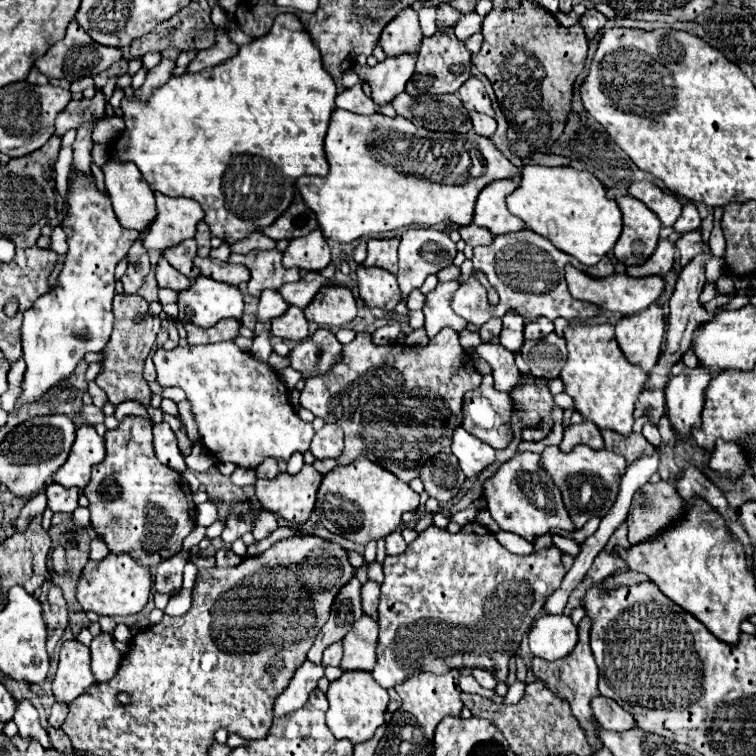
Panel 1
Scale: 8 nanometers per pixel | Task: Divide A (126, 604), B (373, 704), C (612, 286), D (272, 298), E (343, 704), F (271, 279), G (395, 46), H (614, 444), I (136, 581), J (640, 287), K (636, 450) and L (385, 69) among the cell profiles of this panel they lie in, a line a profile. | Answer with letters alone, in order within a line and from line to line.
A I
B E
C J
D
F
G
H K
L

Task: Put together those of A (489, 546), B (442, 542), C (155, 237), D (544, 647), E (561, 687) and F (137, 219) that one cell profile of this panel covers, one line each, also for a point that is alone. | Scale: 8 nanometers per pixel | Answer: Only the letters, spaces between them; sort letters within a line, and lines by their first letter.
A B
C
D
E
F

